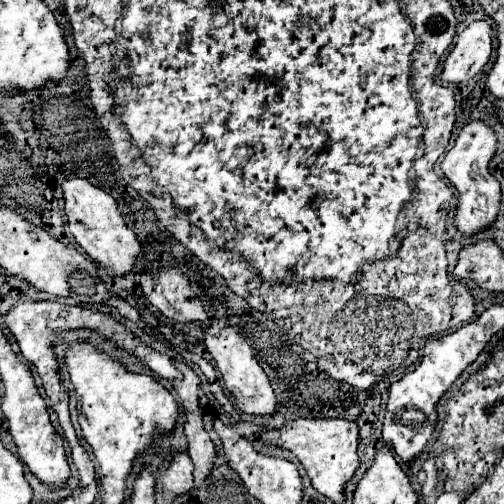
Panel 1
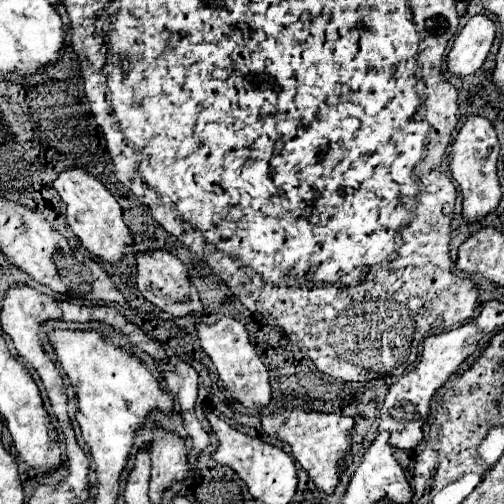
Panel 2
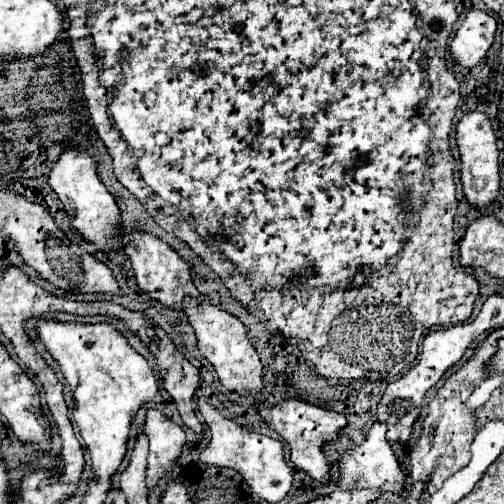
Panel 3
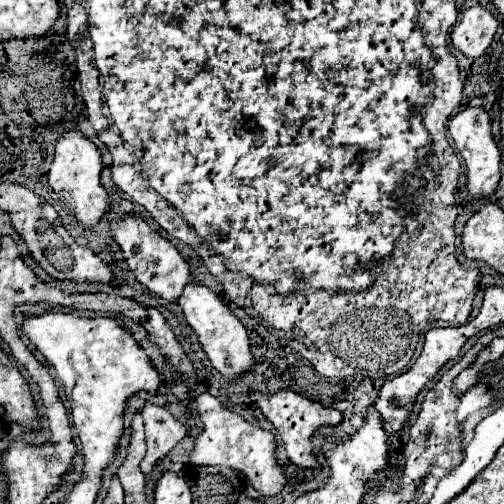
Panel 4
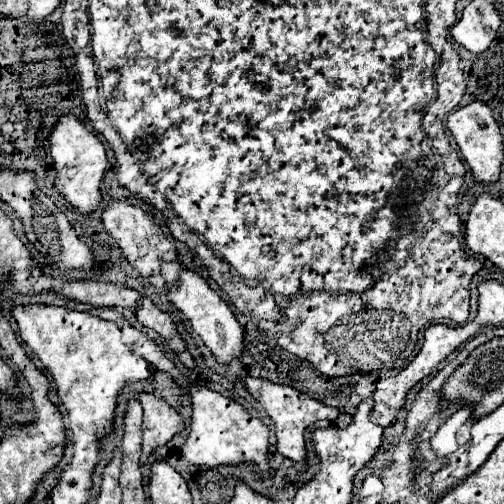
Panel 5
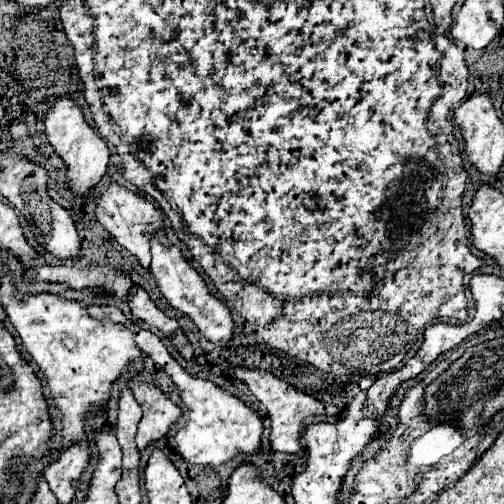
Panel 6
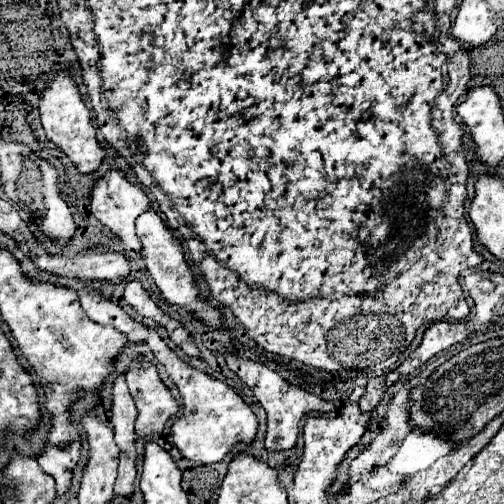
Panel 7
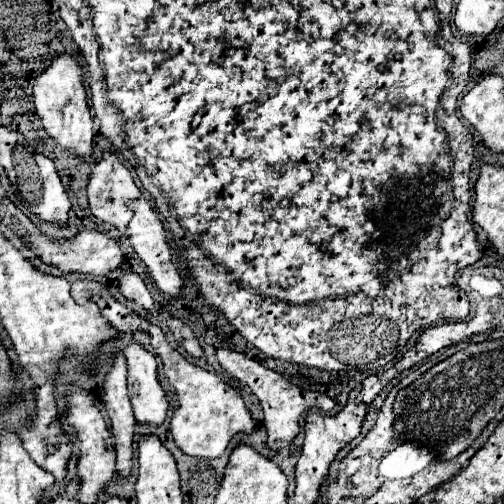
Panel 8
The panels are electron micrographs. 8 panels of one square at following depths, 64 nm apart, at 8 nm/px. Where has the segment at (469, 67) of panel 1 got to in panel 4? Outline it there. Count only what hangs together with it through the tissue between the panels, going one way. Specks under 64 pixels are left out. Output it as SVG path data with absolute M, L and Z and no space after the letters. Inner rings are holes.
M476 4L462 14L462 20L452 30L452 44L460 48L468 58L478 58L492 44L494 34L498 30L496 16Z

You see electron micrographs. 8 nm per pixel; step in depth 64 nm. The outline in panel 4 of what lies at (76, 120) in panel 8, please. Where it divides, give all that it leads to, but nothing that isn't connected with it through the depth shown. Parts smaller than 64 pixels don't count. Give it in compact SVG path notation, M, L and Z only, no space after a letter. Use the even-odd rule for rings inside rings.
M78 128L66 130L56 140L56 154L54 154L52 168L48 172L48 184L68 204L70 212L78 218L78 222L86 228L94 226L100 220L100 216L110 208L108 194L100 184L102 168L104 166L102 166L100 148L88 136L84 136Z

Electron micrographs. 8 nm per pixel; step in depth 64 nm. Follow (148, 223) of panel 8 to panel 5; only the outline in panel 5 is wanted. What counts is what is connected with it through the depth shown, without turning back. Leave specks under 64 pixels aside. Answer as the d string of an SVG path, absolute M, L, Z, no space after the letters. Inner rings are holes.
M164 260L160 262L160 268L162 268L162 278L166 280L166 298L190 320L192 328L196 330L196 334L200 334L200 338L212 350L216 360L226 364L238 358L242 352L244 334L236 316L232 314L228 304L220 298L220 294L210 290L208 282L200 274L184 268L180 260L172 260L172 262Z

